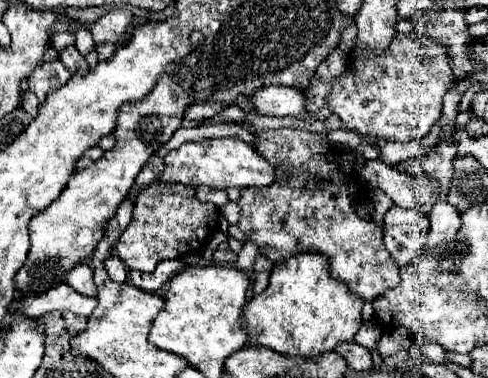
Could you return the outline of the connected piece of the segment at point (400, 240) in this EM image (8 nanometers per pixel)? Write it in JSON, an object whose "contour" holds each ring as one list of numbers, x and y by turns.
{"contour":[[392,206,384,214,384,246,398,266,410,264,424,248,430,222,418,210]]}

